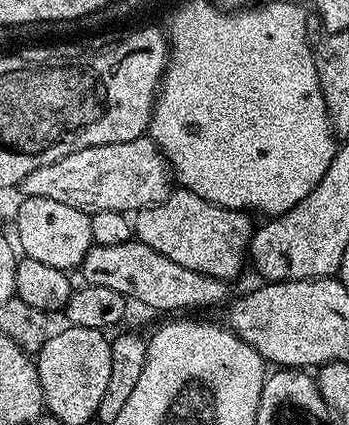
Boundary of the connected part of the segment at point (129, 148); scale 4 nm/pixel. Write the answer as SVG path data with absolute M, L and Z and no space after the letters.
M150 137L77 149L77 153L61 157L61 161L33 169L21 184L22 194L26 197L49 197L88 213L101 209L134 213L143 207L156 207L171 196L172 190L171 165L163 155L163 149Z

